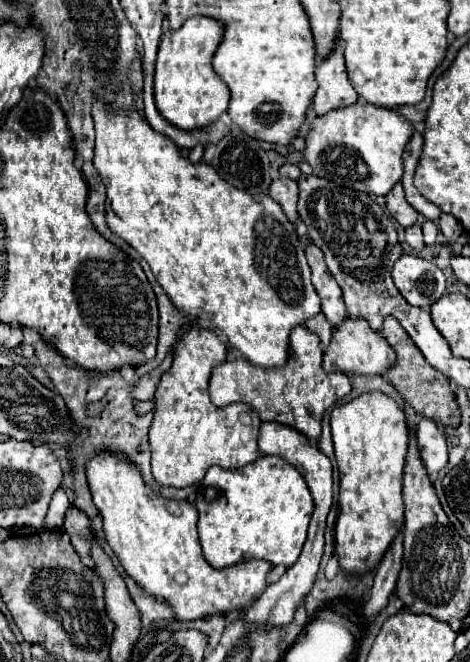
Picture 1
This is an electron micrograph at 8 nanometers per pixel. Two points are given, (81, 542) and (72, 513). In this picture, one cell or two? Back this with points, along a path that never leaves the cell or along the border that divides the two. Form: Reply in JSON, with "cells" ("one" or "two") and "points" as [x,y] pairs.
{"cells":"one","points":[[78,528]]}

